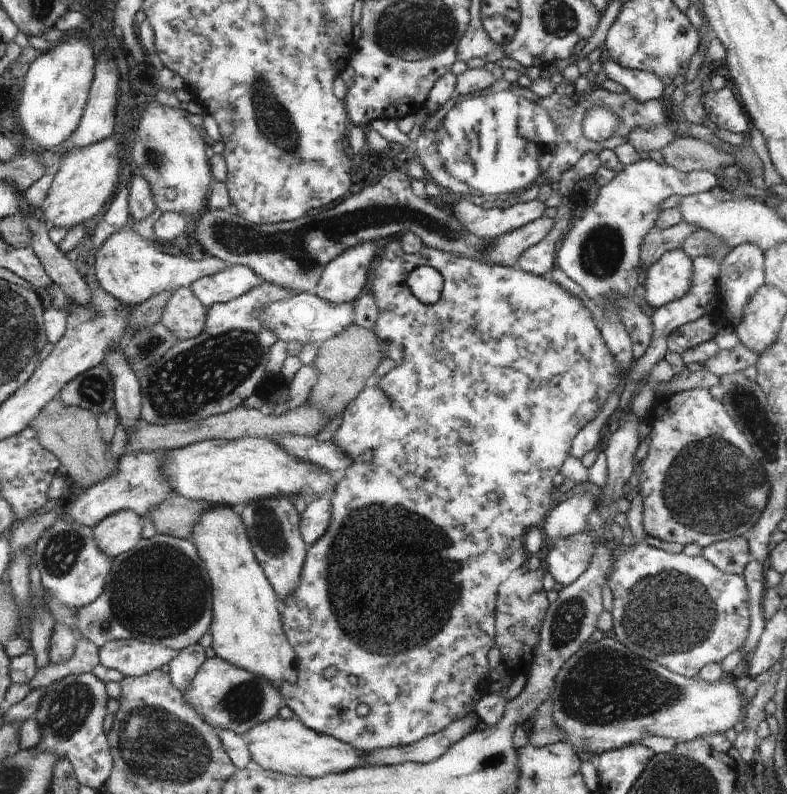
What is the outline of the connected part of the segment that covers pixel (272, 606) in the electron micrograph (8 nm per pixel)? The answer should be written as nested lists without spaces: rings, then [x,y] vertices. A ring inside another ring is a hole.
[[[212,504],[204,509],[198,522],[193,526],[189,541],[196,546],[198,556],[202,559],[213,588],[213,615],[209,630],[213,636],[211,646],[216,656],[256,676],[267,678],[267,681],[270,681],[279,692],[284,684],[294,685],[297,681],[296,655],[283,631],[278,598],[256,560],[238,509],[220,504]]]

